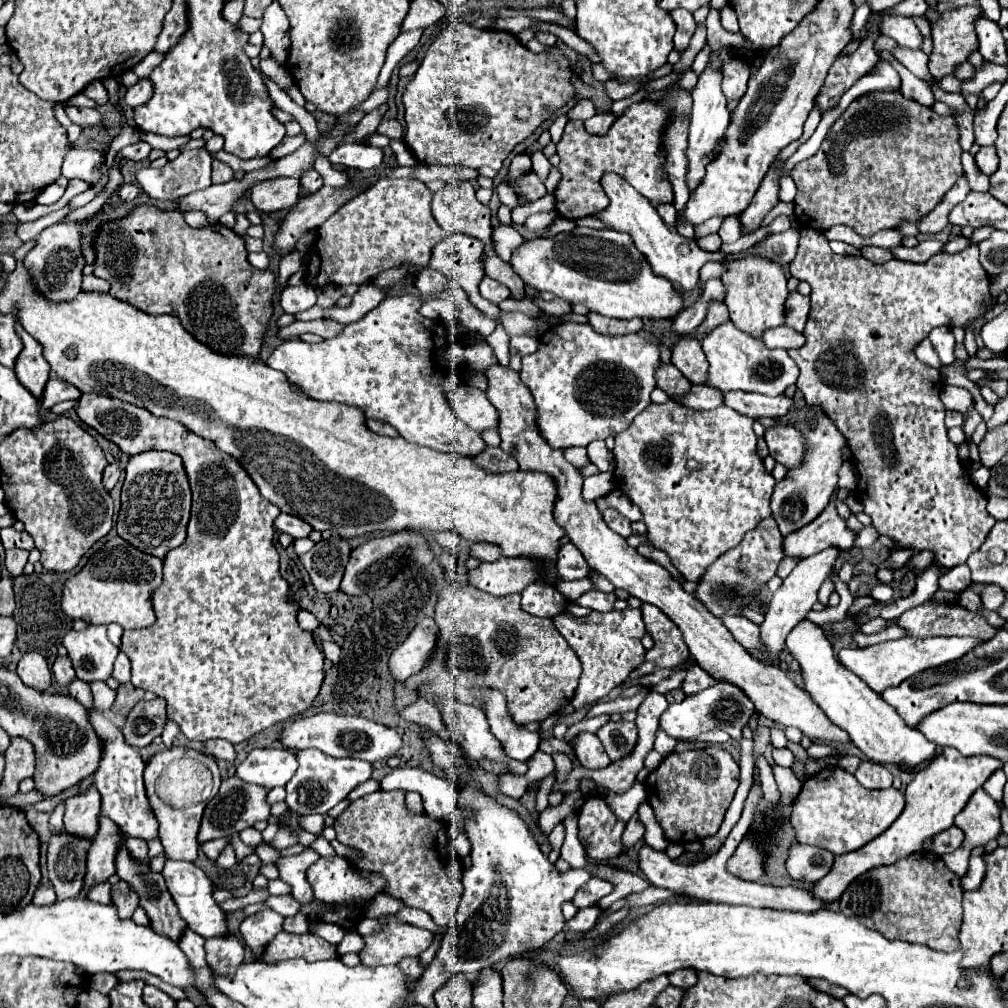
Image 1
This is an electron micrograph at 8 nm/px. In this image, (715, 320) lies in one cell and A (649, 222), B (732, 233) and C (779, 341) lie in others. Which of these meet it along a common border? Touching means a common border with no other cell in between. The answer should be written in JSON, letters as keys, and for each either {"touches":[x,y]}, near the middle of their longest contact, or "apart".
{"A":"apart","B":"apart","C":"apart"}

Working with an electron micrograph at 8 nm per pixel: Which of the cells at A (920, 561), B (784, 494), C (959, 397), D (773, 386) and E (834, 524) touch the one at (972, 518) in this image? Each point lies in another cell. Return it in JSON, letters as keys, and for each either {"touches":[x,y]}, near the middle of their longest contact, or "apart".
{"A":{"touches":[929,551]},"B":{"touches":[832,420]},"C":{"touches":[940,399]},"D":{"touches":[796,364]},"E":"apart"}

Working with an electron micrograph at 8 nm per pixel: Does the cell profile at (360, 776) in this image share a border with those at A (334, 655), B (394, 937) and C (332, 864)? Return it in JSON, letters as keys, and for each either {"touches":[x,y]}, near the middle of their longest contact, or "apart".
{"A":"apart","B":"apart","C":"apart"}

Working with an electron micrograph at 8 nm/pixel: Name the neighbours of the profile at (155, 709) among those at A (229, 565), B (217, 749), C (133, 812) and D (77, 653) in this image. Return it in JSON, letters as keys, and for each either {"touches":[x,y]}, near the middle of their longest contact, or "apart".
{"A":{"touches":[166,704]},"B":"apart","C":{"touches":[126,741]},"D":"apart"}

